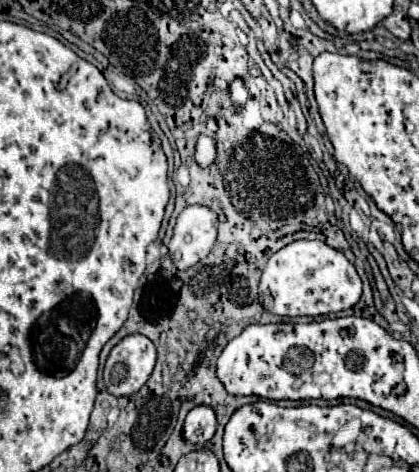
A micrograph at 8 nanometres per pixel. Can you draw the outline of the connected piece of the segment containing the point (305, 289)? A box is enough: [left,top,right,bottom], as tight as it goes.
[259,241,363,315]

